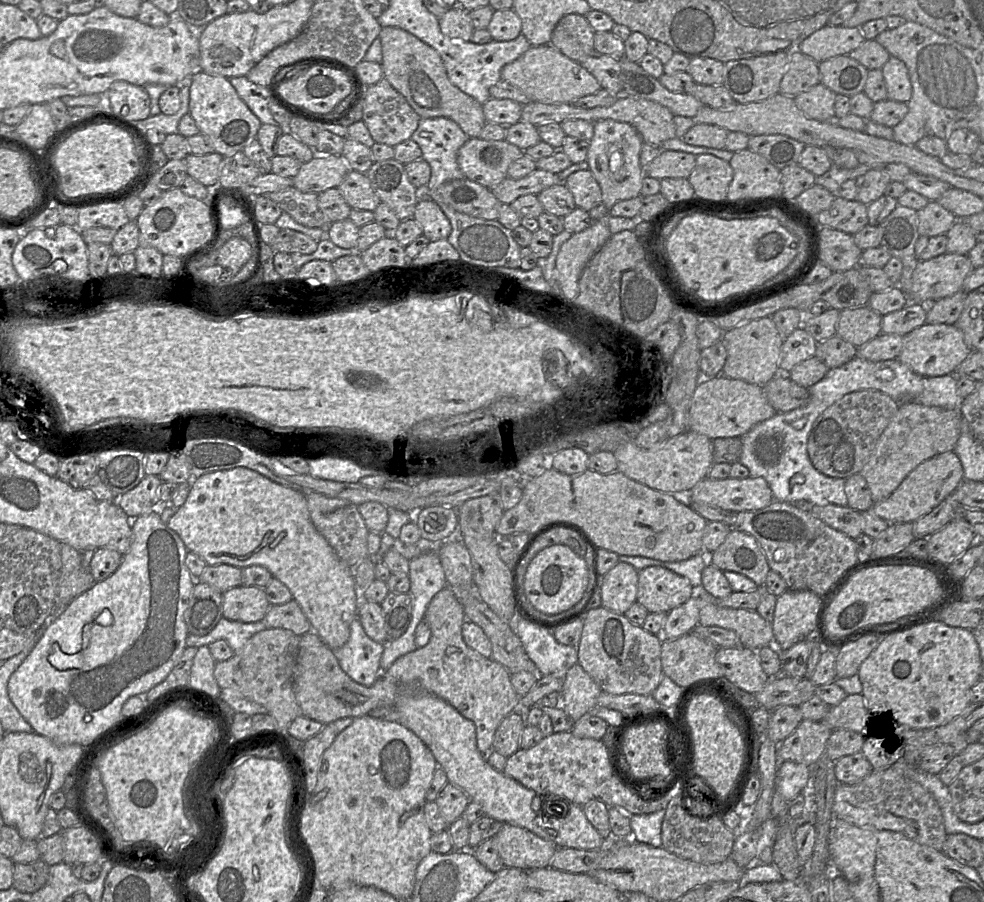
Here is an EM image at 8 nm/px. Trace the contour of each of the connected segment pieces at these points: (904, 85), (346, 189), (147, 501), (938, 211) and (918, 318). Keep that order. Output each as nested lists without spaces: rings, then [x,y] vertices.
[[[891,56],[881,70],[887,88],[887,98],[907,103],[912,96],[912,85],[904,62]]]
[[[350,170],[338,189],[352,209],[374,212],[380,203],[366,173]]]
[[[145,475],[133,489],[115,496],[113,502],[134,519],[144,513],[151,513],[160,504],[159,487],[162,481],[159,475]]]
[[[930,201],[917,211],[918,233],[920,236],[935,237],[946,234],[957,218],[937,201]]]
[[[909,302],[900,310],[882,316],[881,332],[905,336],[926,323],[927,305]]]

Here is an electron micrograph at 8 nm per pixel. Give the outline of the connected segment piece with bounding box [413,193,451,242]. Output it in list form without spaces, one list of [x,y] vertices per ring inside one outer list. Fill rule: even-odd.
[[[421,193],[413,218],[430,242],[447,239],[451,233],[451,224],[439,205],[428,197],[421,197]]]

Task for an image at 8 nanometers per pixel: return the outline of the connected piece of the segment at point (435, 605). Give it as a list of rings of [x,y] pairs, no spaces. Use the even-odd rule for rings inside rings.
[[[448,586],[438,592],[431,600],[424,619],[428,622],[431,637],[427,645],[399,657],[387,670],[381,672],[377,681],[366,687],[351,679],[341,668],[338,659],[320,637],[313,631],[300,637],[299,653],[295,665],[294,693],[303,716],[330,724],[342,718],[357,718],[369,715],[379,707],[393,707],[402,694],[427,692],[434,694],[452,705],[463,717],[476,726],[477,748],[483,754],[492,747],[494,734],[502,720],[519,709],[520,696],[511,684],[511,673],[492,658],[486,658],[464,642],[462,625],[467,620],[463,605]]]

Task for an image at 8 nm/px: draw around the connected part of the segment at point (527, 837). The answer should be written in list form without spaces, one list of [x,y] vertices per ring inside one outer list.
[[[503,824],[493,838],[506,868],[531,871],[549,867],[558,849],[553,842],[511,824]]]

